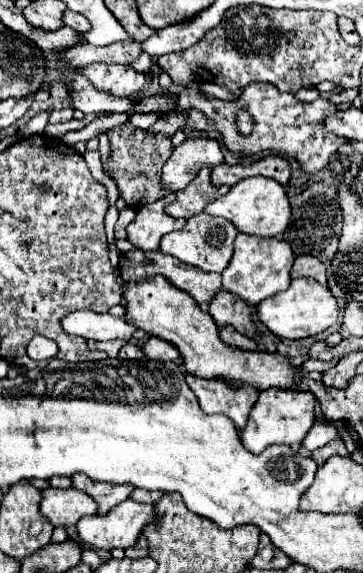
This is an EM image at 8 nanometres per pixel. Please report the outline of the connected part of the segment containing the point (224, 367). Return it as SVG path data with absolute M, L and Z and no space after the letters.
M153 276L143 278L139 284L133 280L123 282L123 298L125 302L125 320L141 330L145 330L151 336L163 338L177 346L185 360L185 368L189 374L201 376L201 378L213 378L213 376L225 376L225 380L241 380L245 384L257 384L257 388L265 390L269 386L279 388L295 388L295 380L299 376L299 370L287 362L287 358L279 354L267 354L267 352L247 352L233 346L227 346L219 340L219 328L213 324L213 318L205 314L197 302L181 292L177 286L173 286L165 276Z

